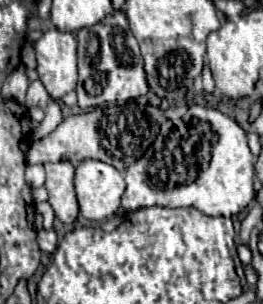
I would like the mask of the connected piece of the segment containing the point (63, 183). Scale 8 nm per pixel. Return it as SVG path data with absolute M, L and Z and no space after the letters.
M48 162L46 168L46 190L50 194L50 206L64 224L74 224L78 218L78 200L74 194L74 166L70 162Z

